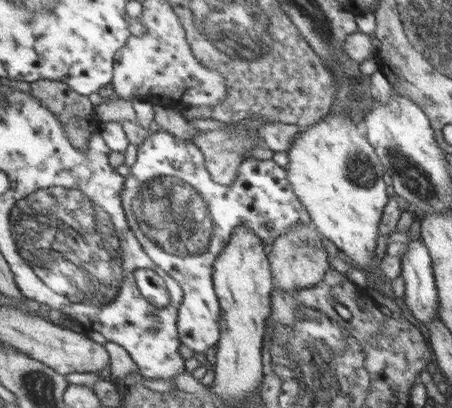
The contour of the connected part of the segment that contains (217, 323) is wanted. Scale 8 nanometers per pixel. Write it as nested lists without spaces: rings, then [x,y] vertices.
[[[163,131],[151,133],[138,147],[136,162],[126,176],[122,201],[130,226],[146,252],[182,284],[185,300],[178,313],[178,330],[182,343],[194,352],[205,353],[209,347],[220,342],[222,306],[214,286],[214,263],[238,227],[247,224],[262,237],[267,251],[271,251],[277,236],[299,224],[313,225],[307,207],[303,206],[287,177],[286,168],[279,167],[273,160],[259,161],[249,157],[241,164],[236,181],[221,185],[213,181],[206,166],[205,154],[193,140],[184,140]]]

